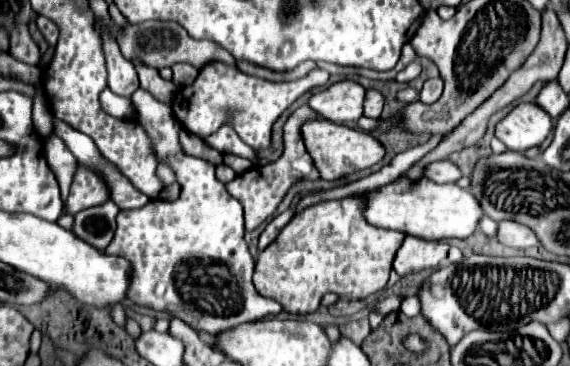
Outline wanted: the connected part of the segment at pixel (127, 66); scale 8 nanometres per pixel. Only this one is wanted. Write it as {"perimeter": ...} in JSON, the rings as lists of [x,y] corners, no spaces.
{"perimeter":[[[100,20],[96,22],[102,34],[102,42],[104,42],[104,52],[106,52],[106,64],[108,64],[108,88],[118,94],[118,96],[132,96],[138,90],[138,76],[134,70],[134,64],[130,60],[126,60],[118,48],[118,44],[104,34],[104,28],[100,24]]]}

